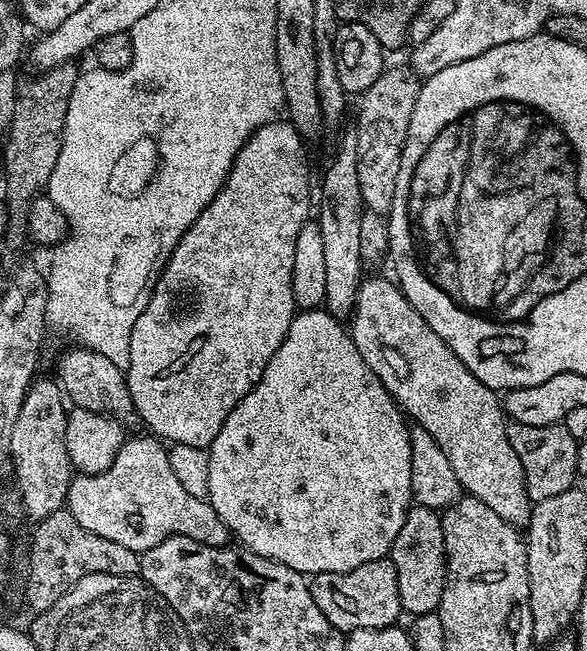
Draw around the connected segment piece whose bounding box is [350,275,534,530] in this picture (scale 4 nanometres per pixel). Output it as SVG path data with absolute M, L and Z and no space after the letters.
M369 275L361 279L360 289L356 295L356 309L352 311L350 317L350 331L354 346L358 346L358 354L374 370L374 374L382 382L382 386L396 401L401 412L413 425L426 430L442 446L442 454L450 461L450 467L454 474L458 474L458 482L461 489L467 495L478 498L498 518L502 518L508 524L515 526L517 530L527 529L530 518L532 517L533 500L528 496L526 490L526 478L522 474L522 462L518 462L518 454L514 454L514 446L510 446L508 437L508 424L502 407L502 400L493 389L487 388L430 330L430 326L410 306L410 302L405 298L403 292L391 279L383 280L380 276Z

